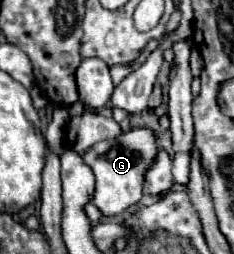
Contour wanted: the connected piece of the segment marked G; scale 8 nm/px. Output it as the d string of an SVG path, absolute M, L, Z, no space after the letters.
M133 128L113 140L105 140L95 144L89 152L83 154L83 160L87 166L95 172L95 196L93 204L107 216L117 216L129 206L137 204L143 196L143 174L147 172L147 166L155 162L155 154L159 154L157 136L151 128Z

